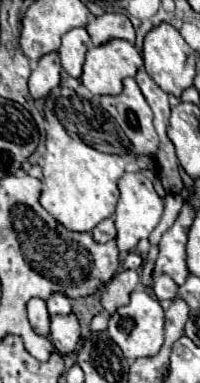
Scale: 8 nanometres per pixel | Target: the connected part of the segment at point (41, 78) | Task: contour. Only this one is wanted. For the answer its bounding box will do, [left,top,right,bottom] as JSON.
[29,52,61,98]

